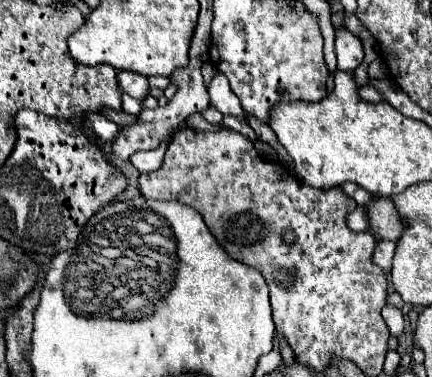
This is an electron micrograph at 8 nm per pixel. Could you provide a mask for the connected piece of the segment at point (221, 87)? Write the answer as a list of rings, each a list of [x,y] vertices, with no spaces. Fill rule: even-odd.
[[[217,72],[211,78],[207,90],[209,90],[209,96],[211,96],[211,106],[215,106],[223,114],[235,116],[241,122],[247,122],[247,114],[243,112],[243,108],[239,104],[239,98],[231,92],[229,82],[227,82],[227,78],[221,72]]]

